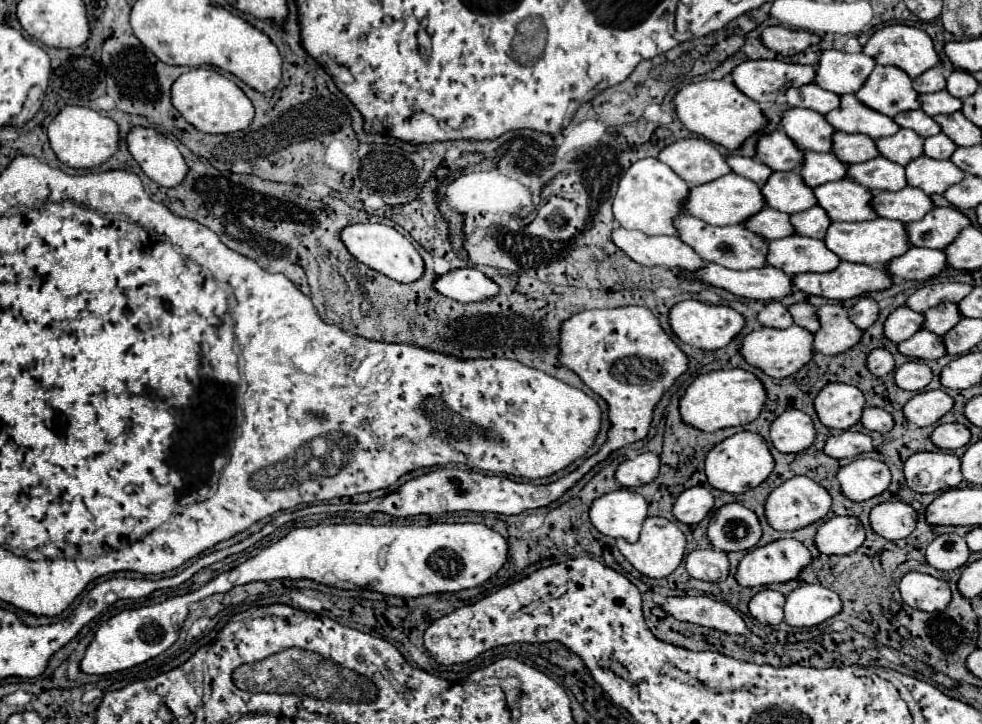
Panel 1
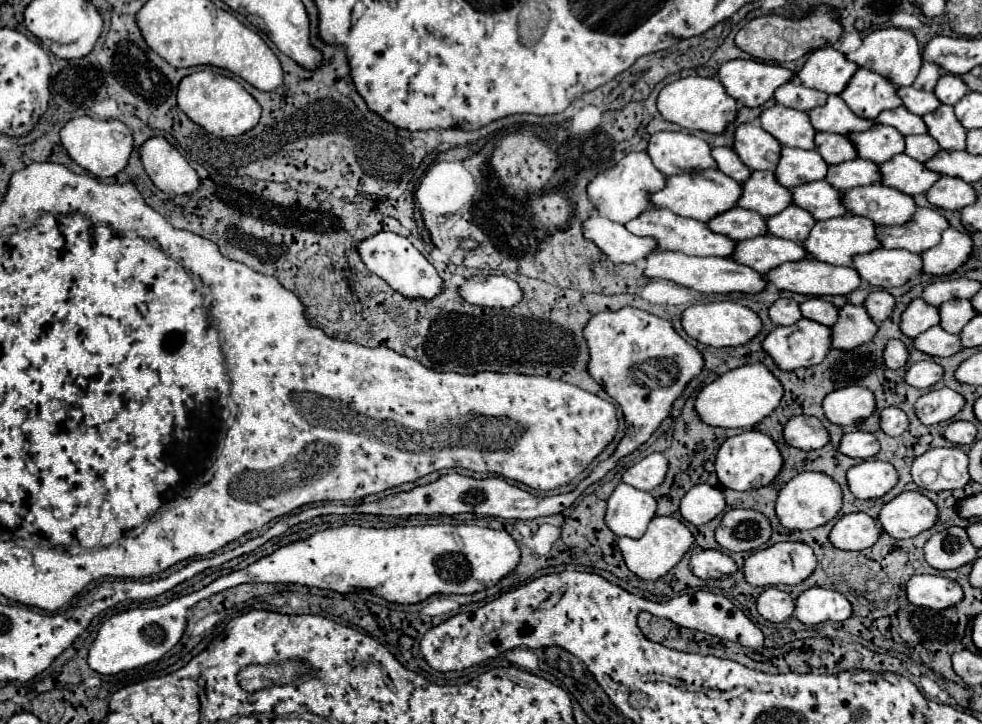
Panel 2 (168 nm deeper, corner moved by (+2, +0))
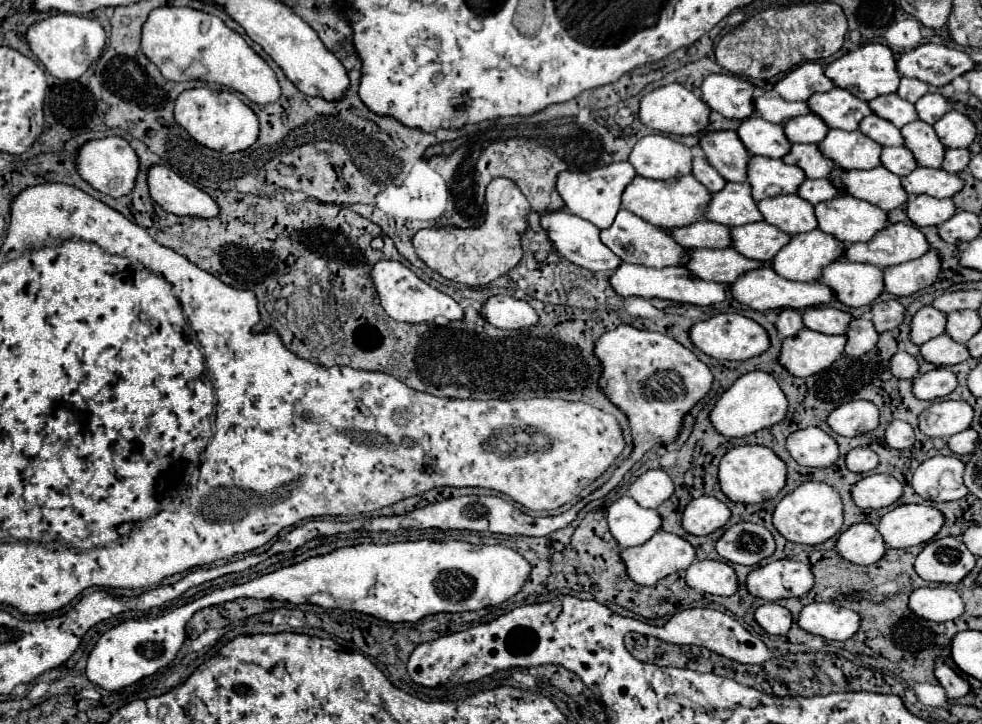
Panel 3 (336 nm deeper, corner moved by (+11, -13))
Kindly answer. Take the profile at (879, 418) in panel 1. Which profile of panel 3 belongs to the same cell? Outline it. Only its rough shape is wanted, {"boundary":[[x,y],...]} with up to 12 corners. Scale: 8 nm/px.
{"boundary":[[893,421],[885,439],[893,449],[909,449],[915,431],[905,421]]}

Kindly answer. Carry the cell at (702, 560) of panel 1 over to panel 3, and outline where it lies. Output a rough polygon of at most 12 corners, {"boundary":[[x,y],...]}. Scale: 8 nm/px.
{"boundary":[[695,561],[687,585],[699,593],[735,595],[737,575],[725,561]]}

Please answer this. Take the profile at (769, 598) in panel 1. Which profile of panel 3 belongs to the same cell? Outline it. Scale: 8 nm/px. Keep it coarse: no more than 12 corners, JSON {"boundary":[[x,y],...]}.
{"boundary":[[765,603],[755,621],[771,635],[785,635],[793,617],[779,603]]}

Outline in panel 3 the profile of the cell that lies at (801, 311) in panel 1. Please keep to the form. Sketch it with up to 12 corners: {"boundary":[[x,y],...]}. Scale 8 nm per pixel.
{"boundary":[[809,307],[805,327],[843,335],[853,315],[833,307]]}

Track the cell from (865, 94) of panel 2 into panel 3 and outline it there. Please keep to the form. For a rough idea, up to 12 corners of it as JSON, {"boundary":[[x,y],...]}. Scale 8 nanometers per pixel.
{"boundary":[[833,87],[805,103],[827,127],[855,131],[873,113],[847,89]]}

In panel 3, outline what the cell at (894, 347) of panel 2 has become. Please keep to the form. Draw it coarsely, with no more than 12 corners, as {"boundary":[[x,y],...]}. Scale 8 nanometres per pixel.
{"boundary":[[895,353],[891,371],[897,379],[915,379],[919,365],[909,353]]}

